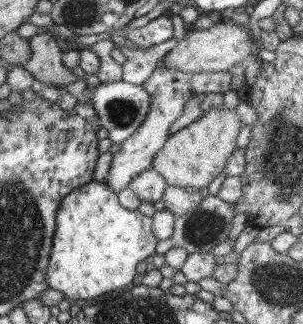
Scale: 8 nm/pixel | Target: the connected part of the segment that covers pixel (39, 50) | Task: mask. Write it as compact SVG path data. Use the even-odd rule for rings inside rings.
M41 32L29 39L31 57L23 67L48 86L64 88L77 80L77 70L63 65L63 52L50 32Z

